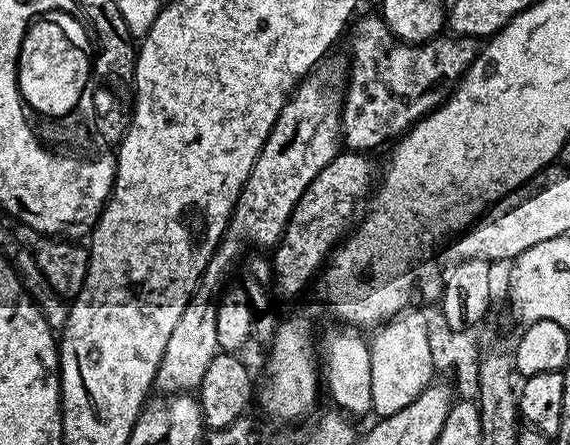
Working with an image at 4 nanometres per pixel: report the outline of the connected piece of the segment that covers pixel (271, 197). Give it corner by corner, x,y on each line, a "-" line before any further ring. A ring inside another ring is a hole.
332,58
317,65
315,71
304,77
291,98
286,99
285,108
273,123
263,150
257,155
255,166
243,186
233,207
233,215
225,228
220,244
201,275
201,281
187,302
171,338
167,338
167,350
159,362
155,388
161,394
189,394
200,389
203,374
211,366
211,358
219,351
215,338
215,314
217,297
226,287
225,279
233,267
238,267
245,244
258,244
266,250
280,244
281,235
299,202
303,190
311,186
315,174
323,170
339,155
341,139
341,101
339,87
343,78
343,64

